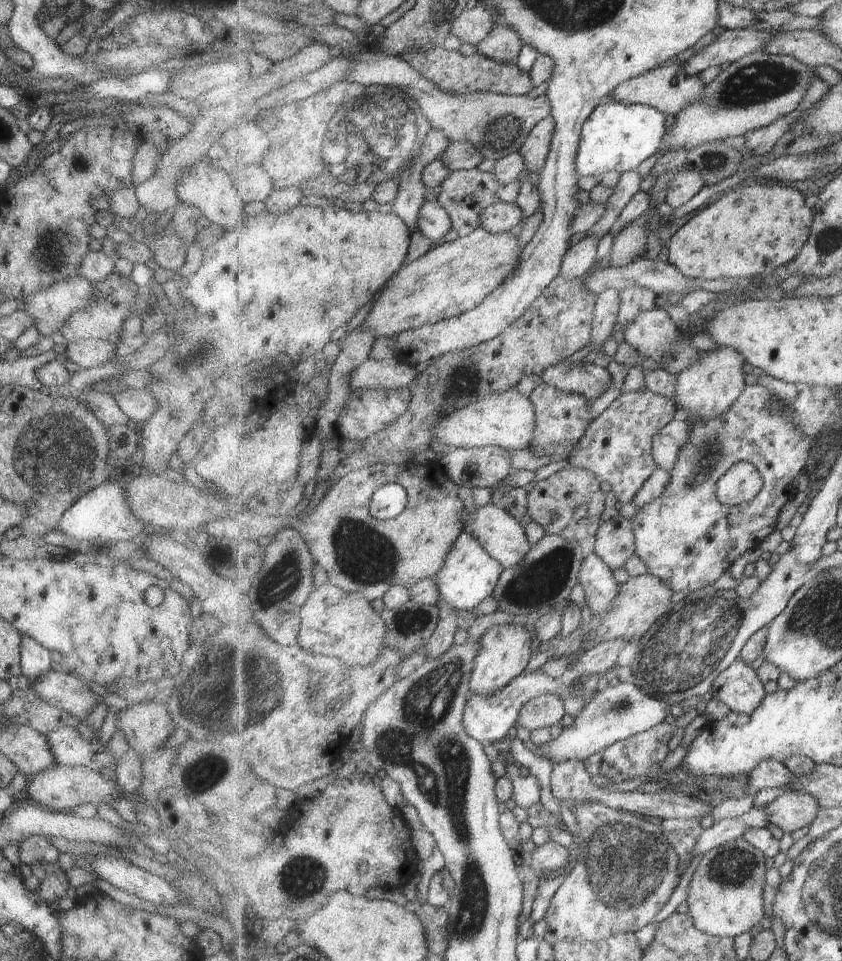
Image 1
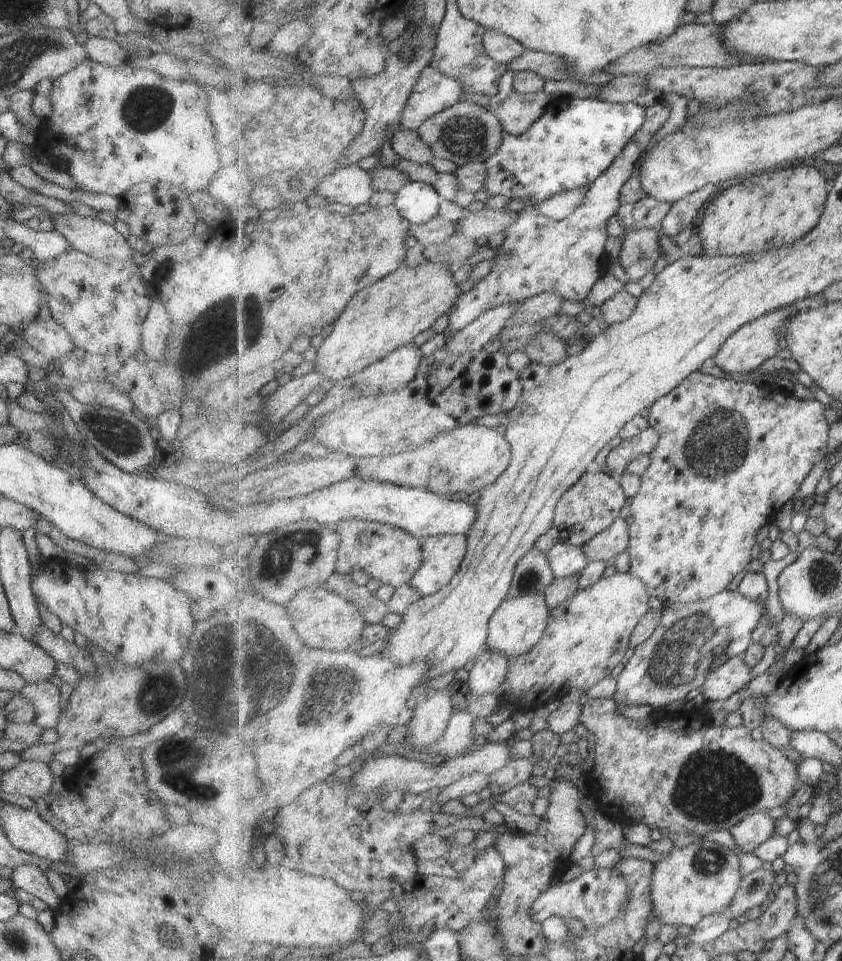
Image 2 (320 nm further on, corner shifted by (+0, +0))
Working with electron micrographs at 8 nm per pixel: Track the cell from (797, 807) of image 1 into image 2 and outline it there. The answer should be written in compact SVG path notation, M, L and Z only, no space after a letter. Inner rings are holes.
M757 811L745 817L729 830L735 842L737 852L753 852L757 846L774 836L778 821L771 818L767 811Z

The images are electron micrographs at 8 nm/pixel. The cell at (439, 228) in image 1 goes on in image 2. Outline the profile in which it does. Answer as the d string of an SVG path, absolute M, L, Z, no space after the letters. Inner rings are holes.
M409 181L395 195L394 205L411 224L425 224L433 220L439 210L443 198L437 189L423 181Z

